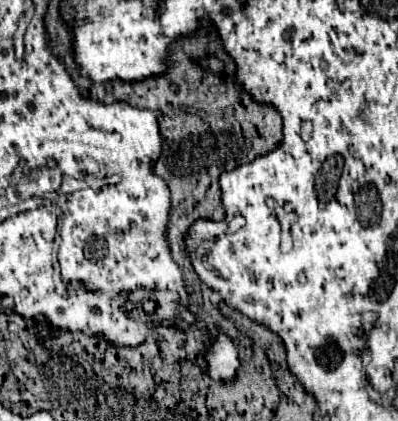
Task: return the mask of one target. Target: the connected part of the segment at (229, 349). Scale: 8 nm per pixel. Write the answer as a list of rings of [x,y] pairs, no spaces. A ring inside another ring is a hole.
[[[219,335],[217,343],[207,351],[207,363],[213,379],[233,379],[239,369],[237,345],[227,335]]]

